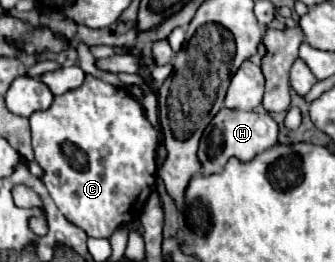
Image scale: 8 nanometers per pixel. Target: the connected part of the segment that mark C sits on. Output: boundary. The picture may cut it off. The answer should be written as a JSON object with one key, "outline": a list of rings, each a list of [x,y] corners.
{"outline":[[[86,75],[80,87],[54,97],[46,111],[32,113],[30,129],[36,161],[44,169],[42,181],[68,221],[82,227],[88,237],[108,239],[114,229],[136,219],[154,189],[158,139],[156,129],[144,117],[142,105],[130,95],[128,89],[114,87],[98,77]]]}

